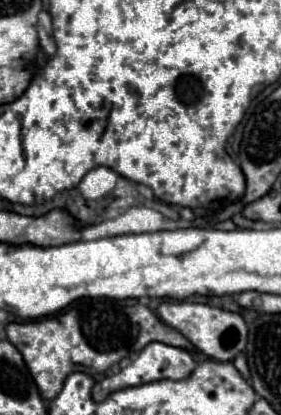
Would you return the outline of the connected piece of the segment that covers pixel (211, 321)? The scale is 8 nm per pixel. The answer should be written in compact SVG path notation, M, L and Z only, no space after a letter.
M174 301L160 303L156 313L158 313L162 323L166 323L168 327L182 333L206 357L212 357L216 361L232 361L246 347L248 327L238 313L230 313L230 311L210 307L210 305L202 305L202 303L174 303Z

